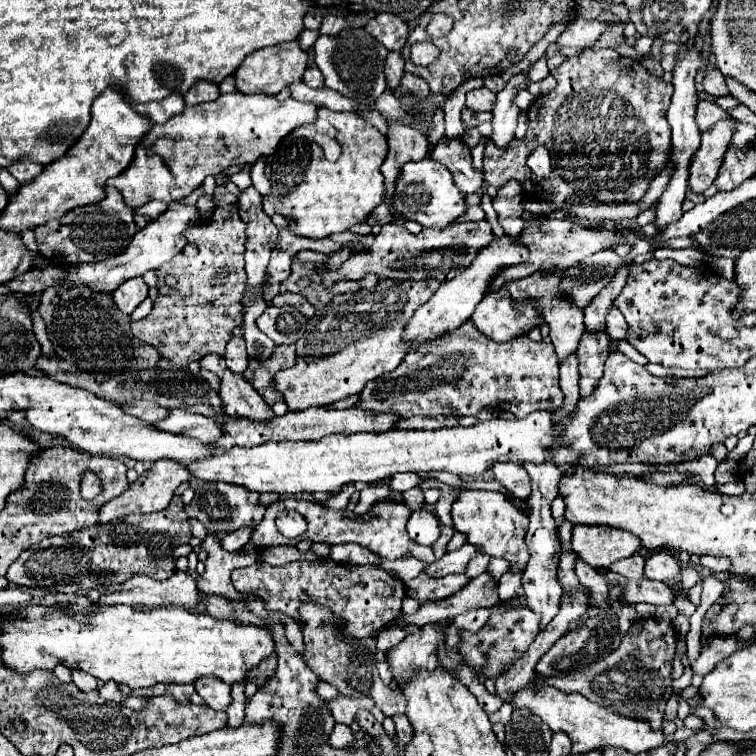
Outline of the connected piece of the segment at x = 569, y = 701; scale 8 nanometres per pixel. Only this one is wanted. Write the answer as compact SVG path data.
M539 685L539 689L535 687L525 687L519 693L515 693L515 697L511 697L511 707L513 709L529 709L531 713L535 713L537 717L541 717L541 721L545 721L551 731L565 731L571 741L573 741L573 751L575 753L585 753L591 749L599 749L599 747L623 747L631 753L641 753L647 751L651 747L659 747L667 741L675 741L681 743L687 737L691 737L695 731L687 729L687 727L679 727L673 735L665 735L661 729L655 731L647 725L647 721L633 721L629 717L619 717L607 709L603 709L601 705L595 705L593 701L587 701L587 697L579 695L579 693L571 693L565 695L561 691L557 691L551 685Z

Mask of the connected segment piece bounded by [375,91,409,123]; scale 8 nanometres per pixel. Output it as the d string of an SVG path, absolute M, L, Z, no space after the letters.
M383 93L381 97L379 97L379 101L375 101L375 109L383 115L383 119L385 121L391 121L391 119L399 119L399 121L409 121L407 119L407 113L403 111L403 107L401 107L401 103L399 103L399 99L393 95L393 93Z

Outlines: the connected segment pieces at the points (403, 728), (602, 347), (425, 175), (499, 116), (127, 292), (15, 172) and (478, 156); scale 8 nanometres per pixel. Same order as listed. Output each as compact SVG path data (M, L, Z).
M399 713L399 715L393 717L393 721L395 721L395 729L397 729L397 739L399 739L399 743L401 743L401 745L407 745L409 739L411 739L411 733L413 733L411 723L407 721L407 715Z
M585 333L579 341L577 355L579 355L579 387L581 387L581 397L591 395L593 387L603 375L603 365L613 349L611 337L603 333Z
M425 157L423 161L411 161L403 165L399 181L395 183L393 209L405 219L419 221L423 227L447 227L453 219L465 213L463 197L465 195L455 187L451 173L441 163Z
M517 73L497 93L497 103L493 107L493 121L491 121L493 123L491 141L499 147L507 147L515 137L517 115L519 115L519 107L515 105L515 95L517 95L517 87L525 83L529 83L527 73Z
M135 277L135 279L129 279L123 285L119 285L111 295L113 295L117 307L123 313L131 315L135 311L135 307L147 297L147 291L149 291L147 283L141 277Z
M17 161L13 163L11 167L7 167L7 171L21 183L31 183L35 177L39 177L39 173L43 171L43 167L39 163L33 163L33 161Z
M482 138L481 142L475 147L475 149L471 149L471 157L473 164L477 170L480 172L484 172L483 170L483 159L484 159L484 150L486 147L486 144L488 139L487 138Z

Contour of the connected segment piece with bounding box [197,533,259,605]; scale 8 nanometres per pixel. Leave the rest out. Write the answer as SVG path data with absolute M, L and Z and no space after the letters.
M207 533L201 547L207 551L207 561L205 561L205 573L197 581L199 591L207 595L223 595L244 605L243 595L236 591L229 577L233 569L253 565L259 559L259 549L249 541L239 551L225 551L219 539L211 533Z

